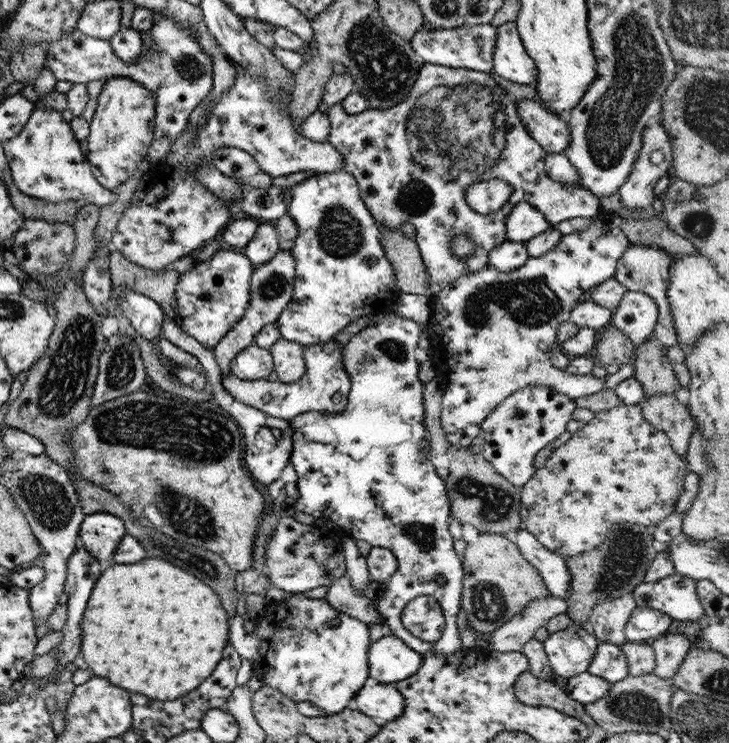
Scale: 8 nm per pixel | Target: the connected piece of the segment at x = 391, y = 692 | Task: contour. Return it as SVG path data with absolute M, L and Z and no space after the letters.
M378 683L374 686L364 685L354 696L358 711L372 718L378 725L386 725L402 717L406 701L395 684Z

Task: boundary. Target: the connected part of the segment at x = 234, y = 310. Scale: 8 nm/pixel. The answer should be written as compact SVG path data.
M220 248L209 260L200 261L190 270L180 272L175 291L178 326L204 348L213 350L250 307L250 282L254 270L244 251Z

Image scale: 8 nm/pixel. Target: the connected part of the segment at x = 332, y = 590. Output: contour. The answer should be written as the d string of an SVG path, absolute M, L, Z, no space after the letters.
M348 575L336 579L331 584L325 598L336 610L345 612L358 620L372 624L383 624L385 622L382 614L376 610L374 601L353 589Z

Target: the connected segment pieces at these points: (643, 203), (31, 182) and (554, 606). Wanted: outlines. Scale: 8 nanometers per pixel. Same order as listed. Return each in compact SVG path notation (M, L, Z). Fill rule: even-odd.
M662 122L644 127L644 131L642 131L642 149L638 153L638 159L634 162L634 167L632 167L626 183L619 190L621 202L632 210L646 209L646 207L655 204L657 195L654 194L654 185L658 182L658 179L668 174L670 168L672 168L672 159L672 141Z
M48 107L35 108L22 132L3 142L4 154L18 190L35 199L52 203L69 202L82 197L86 198L87 203L98 207L112 203L116 194L94 178L92 166L78 143L71 126L59 111Z
M552 594L548 598L538 598L490 635L492 646L489 648L492 652L502 653L521 651L524 644L534 637L538 628L546 626L550 618L564 614L567 610L568 603L562 598L556 598Z

